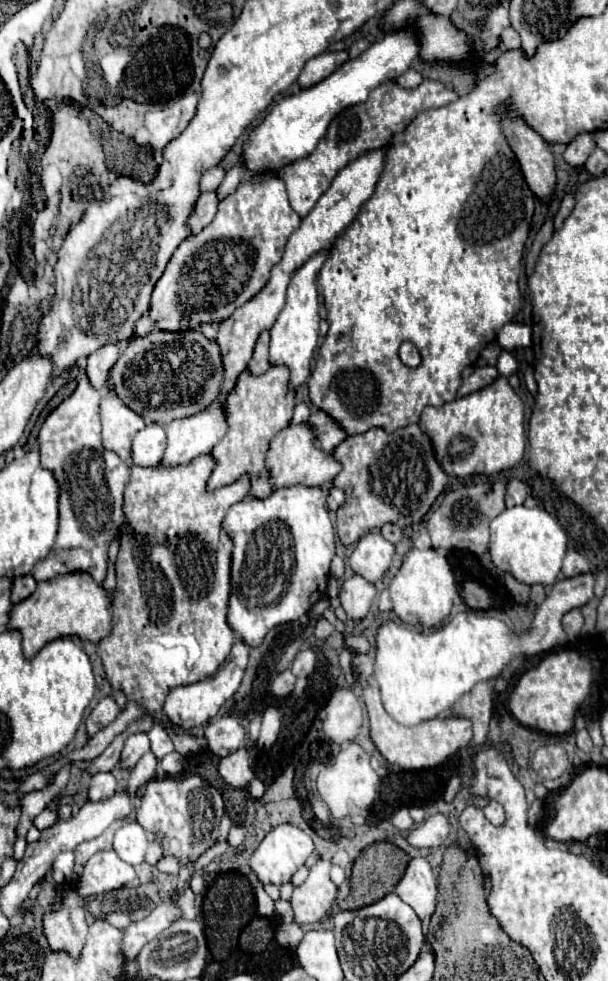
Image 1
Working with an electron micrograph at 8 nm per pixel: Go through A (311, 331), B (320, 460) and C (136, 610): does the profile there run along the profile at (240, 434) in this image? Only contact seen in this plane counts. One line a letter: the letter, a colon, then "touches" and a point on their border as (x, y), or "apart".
A: touches (288, 375)
B: touches (266, 455)
C: touches (227, 484)

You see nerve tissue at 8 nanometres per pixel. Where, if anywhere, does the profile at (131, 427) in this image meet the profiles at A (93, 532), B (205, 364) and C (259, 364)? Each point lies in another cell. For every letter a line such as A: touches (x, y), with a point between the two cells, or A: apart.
A: touches (101, 433)
B: touches (127, 406)
C: apart

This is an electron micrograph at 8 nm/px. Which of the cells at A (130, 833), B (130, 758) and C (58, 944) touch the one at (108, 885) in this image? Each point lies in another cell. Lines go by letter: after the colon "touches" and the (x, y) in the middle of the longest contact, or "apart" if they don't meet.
A: touches (122, 858)
B: apart
C: touches (75, 892)

